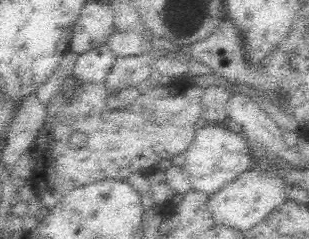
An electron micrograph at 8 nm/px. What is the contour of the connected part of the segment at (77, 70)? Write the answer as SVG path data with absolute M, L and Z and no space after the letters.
M105 43L71 59L72 74L80 81L95 84L99 82L105 83L115 58L116 55L113 55L113 51Z

